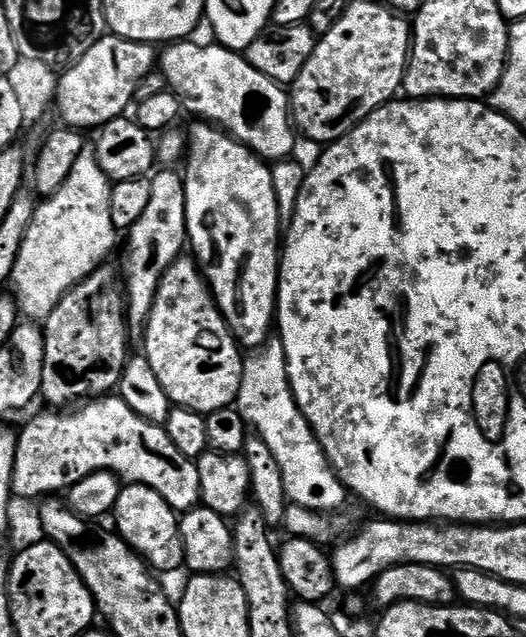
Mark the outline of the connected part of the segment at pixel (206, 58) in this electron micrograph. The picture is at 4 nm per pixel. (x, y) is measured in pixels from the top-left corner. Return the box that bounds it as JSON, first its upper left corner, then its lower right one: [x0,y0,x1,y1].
[158,41,298,160]

